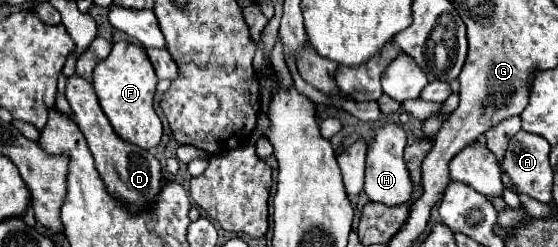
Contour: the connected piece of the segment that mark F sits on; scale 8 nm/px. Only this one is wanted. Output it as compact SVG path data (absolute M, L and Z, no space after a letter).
M116 42L110 56L100 62L94 70L94 90L98 94L100 106L108 116L114 132L140 148L154 148L162 138L162 122L154 112L154 92L156 92L156 74L152 64L148 62L146 50L138 44Z

